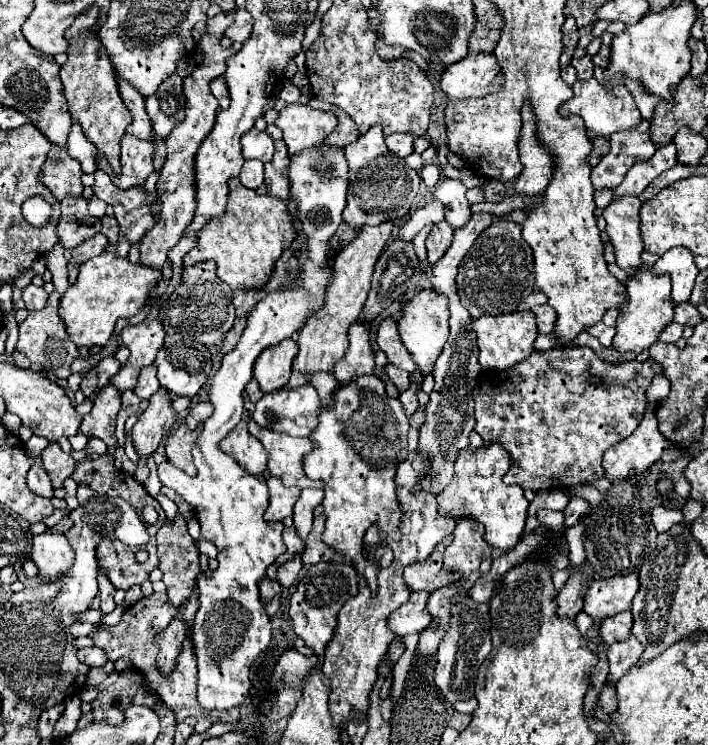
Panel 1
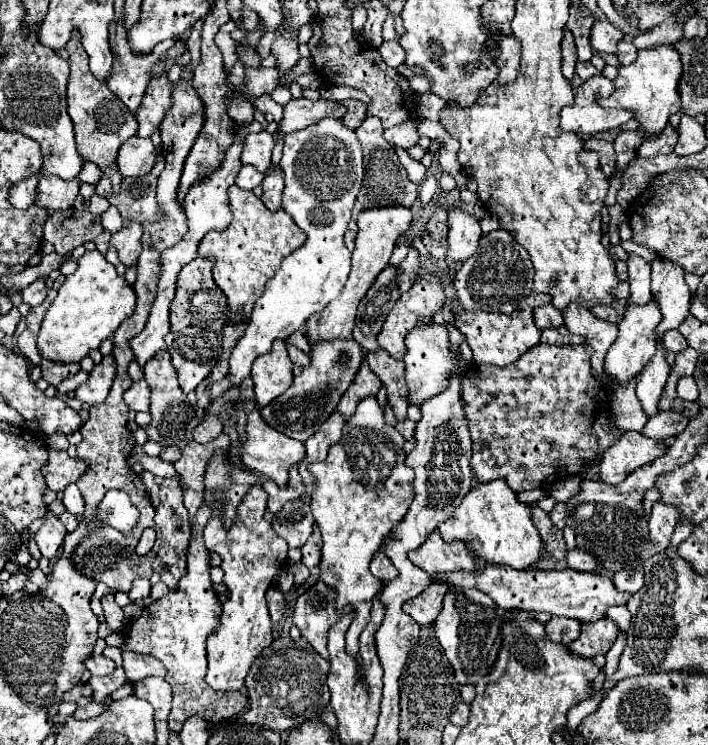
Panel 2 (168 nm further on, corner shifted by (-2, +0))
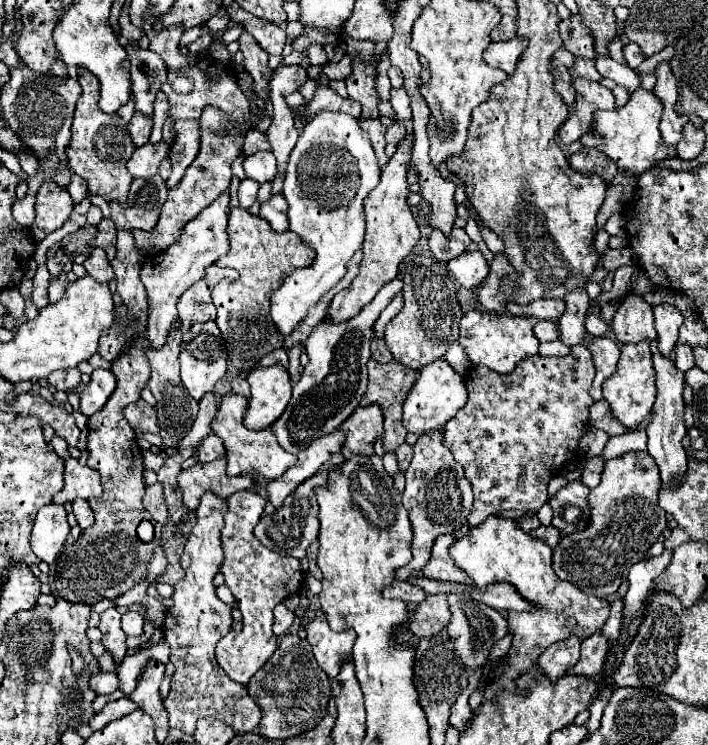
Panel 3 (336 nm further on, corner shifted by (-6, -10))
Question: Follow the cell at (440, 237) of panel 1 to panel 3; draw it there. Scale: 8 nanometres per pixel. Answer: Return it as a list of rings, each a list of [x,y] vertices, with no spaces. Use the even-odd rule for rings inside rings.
[[[452,227],[452,231],[448,235],[442,235],[442,231],[433,229],[428,245],[436,259],[450,261],[452,257],[466,251],[466,247],[470,245],[470,237],[466,235],[464,229],[458,229],[458,227]]]

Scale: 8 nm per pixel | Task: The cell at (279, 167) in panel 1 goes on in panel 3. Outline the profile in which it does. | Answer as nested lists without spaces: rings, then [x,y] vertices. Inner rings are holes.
[[[278,193],[278,195],[272,195],[268,201],[262,203],[262,207],[260,207],[260,217],[266,219],[268,223],[272,223],[272,227],[274,227],[276,231],[286,231],[286,229],[288,229],[286,211],[288,211],[288,203],[286,203],[284,195]]]

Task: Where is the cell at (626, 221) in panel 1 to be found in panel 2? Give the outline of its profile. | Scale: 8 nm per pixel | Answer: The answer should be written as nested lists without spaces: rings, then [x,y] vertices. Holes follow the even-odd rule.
[[[630,255],[630,259],[628,259],[628,283],[630,283],[628,303],[646,305],[652,299],[652,293],[650,293],[650,265],[636,255]]]

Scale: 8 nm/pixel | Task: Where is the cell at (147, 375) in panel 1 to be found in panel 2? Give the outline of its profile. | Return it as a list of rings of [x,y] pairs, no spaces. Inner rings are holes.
[[[144,379],[138,381],[138,383],[132,383],[132,387],[124,393],[124,403],[132,411],[148,411],[148,405],[150,405],[150,387],[148,387],[148,383]]]

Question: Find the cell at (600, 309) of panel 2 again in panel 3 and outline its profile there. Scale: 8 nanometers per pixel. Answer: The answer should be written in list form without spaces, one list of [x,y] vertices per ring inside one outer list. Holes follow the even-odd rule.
[[[588,315],[588,317],[586,317],[586,329],[588,329],[590,335],[600,337],[600,335],[606,335],[606,333],[608,333],[610,325],[608,325],[600,315]]]

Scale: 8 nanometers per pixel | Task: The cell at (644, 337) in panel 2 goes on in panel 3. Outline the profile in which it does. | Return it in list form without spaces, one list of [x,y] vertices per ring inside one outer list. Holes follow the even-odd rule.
[[[642,339],[640,343],[622,345],[622,355],[618,367],[612,377],[604,381],[604,399],[612,407],[612,415],[626,425],[626,429],[634,429],[650,411],[656,399],[656,371],[652,367],[650,339]]]

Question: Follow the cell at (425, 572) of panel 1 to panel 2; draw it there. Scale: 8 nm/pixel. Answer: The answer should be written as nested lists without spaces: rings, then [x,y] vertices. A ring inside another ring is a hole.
[[[434,531],[426,543],[408,553],[410,561],[424,569],[428,575],[450,571],[474,571],[474,557],[464,549],[460,541],[444,543],[440,533]]]

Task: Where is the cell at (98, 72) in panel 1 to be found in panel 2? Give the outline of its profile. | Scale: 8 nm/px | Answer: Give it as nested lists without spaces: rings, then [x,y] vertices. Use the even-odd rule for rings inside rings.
[[[72,33],[72,39],[66,45],[66,51],[70,53],[70,79],[68,79],[68,113],[70,119],[74,123],[74,135],[76,135],[76,149],[80,153],[82,159],[96,163],[102,173],[112,181],[114,185],[114,193],[118,193],[120,183],[122,183],[122,175],[118,171],[118,163],[116,163],[116,153],[120,149],[120,145],[136,135],[138,131],[138,123],[134,119],[134,115],[128,111],[128,107],[110,93],[110,89],[98,81],[88,67],[88,57],[86,51],[82,49],[80,43],[80,35]]]

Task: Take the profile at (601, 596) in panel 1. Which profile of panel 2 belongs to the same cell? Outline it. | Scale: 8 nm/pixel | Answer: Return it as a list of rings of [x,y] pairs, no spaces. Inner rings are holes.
[[[486,565],[480,573],[444,573],[434,577],[444,583],[452,583],[458,587],[474,587],[502,609],[522,609],[522,611],[546,611],[550,615],[558,617],[572,617],[578,621],[598,621],[606,615],[608,607],[612,605],[624,605],[630,599],[630,593],[622,593],[614,587],[612,579],[604,573],[592,575],[592,573],[580,573],[574,569],[564,571],[516,571],[512,567],[500,567],[500,565]]]

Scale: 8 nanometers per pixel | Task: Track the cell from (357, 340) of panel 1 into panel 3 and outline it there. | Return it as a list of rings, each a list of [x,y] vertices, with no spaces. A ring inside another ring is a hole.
[[[372,403],[368,407],[356,407],[354,415],[350,415],[350,419],[346,419],[346,423],[342,423],[340,431],[346,435],[344,443],[342,443],[342,455],[346,459],[350,459],[356,453],[362,455],[372,455],[374,453],[374,441],[378,435],[382,435],[382,423],[384,423],[384,415],[382,409],[378,407],[378,403]]]

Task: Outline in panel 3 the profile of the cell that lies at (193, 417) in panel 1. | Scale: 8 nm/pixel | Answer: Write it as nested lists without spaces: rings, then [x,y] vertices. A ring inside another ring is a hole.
[[[214,433],[208,435],[200,445],[198,445],[198,461],[200,463],[208,463],[208,461],[214,461],[218,457],[222,457],[226,451],[224,451],[224,443],[222,439],[218,439]]]

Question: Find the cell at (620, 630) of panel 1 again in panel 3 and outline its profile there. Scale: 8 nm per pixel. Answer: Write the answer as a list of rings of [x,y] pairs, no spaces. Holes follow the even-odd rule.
[[[594,633],[592,637],[582,641],[580,661],[568,673],[572,673],[572,675],[588,675],[588,677],[598,675],[598,671],[602,671],[602,667],[606,663],[608,649],[610,649],[608,639],[602,633]]]

